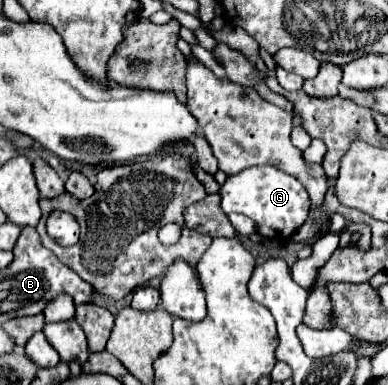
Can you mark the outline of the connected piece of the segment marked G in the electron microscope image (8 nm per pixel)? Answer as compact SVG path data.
M273 165L249 167L237 175L229 175L227 181L221 185L219 195L221 195L221 209L225 215L243 213L251 217L259 227L259 235L275 241L289 239L307 221L311 207L305 187L295 177L287 175L285 171Z

